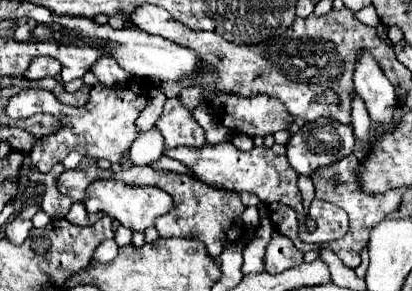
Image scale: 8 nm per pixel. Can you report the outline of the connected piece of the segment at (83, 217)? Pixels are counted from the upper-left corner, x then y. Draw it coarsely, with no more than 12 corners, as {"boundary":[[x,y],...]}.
{"boundary":[[73,202],[67,220],[73,224],[94,224],[105,214],[89,214],[83,202]]}

